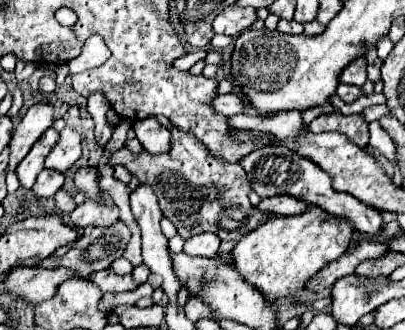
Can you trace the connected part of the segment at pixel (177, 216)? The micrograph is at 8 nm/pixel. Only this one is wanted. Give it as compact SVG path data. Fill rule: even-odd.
M172 126L172 150L168 154L132 154L130 150L120 148L110 156L110 164L126 166L140 178L140 182L154 188L162 214L176 226L182 238L212 232L218 234L220 240L238 242L242 236L262 226L264 220L274 218L272 214L260 214L250 204L250 182L240 162L224 162L222 158L216 158L194 134L176 126Z

